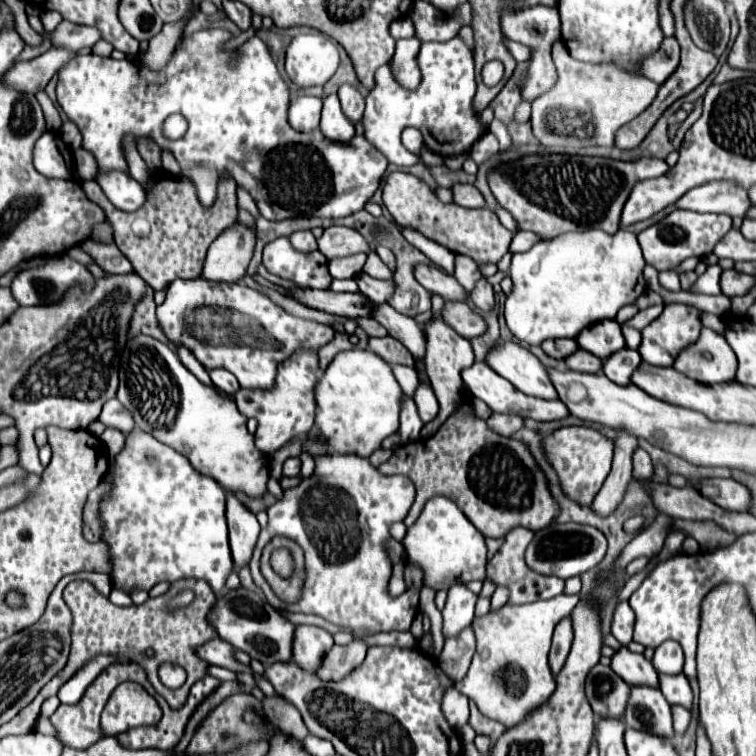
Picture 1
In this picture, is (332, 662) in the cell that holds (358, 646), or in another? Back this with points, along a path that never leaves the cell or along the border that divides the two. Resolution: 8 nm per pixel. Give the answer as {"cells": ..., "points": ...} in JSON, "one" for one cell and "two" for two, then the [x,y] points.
{"cells":"one","points":[[347,663]]}

